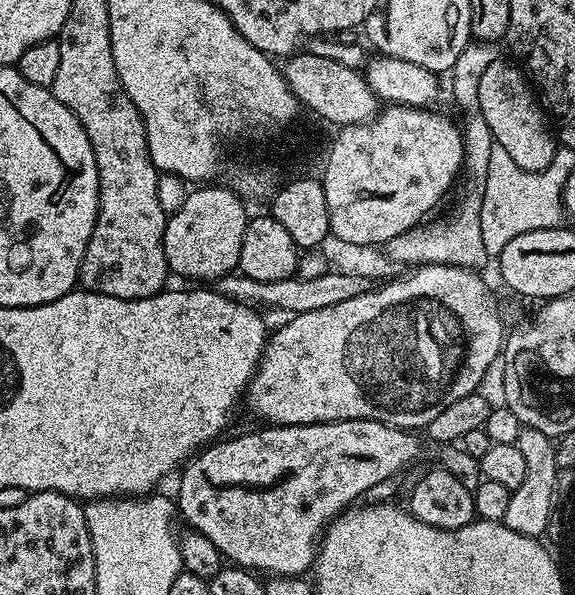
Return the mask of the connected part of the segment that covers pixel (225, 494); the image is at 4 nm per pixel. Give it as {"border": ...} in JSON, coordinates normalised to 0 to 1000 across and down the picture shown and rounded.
{"border":[[[572,706],[569,713],[485,713],[482,716],[456,716],[450,726],[428,726],[423,733],[407,733],[402,739],[395,736],[381,738],[377,743],[357,751],[343,761],[315,788],[310,807],[310,834],[306,832],[306,854],[325,874],[329,886],[339,894],[346,894],[402,950],[440,958],[443,963],[468,965],[470,968],[511,968],[523,970],[532,960],[541,960],[548,946],[553,918],[569,884],[576,881],[586,867],[593,867],[603,854],[610,852],[624,837],[630,837],[643,817],[654,810],[666,810],[671,803],[682,803],[699,793],[697,787],[706,787],[713,773],[727,766],[725,731],[715,729],[703,719],[683,719],[680,713],[670,713],[659,706]]]}

